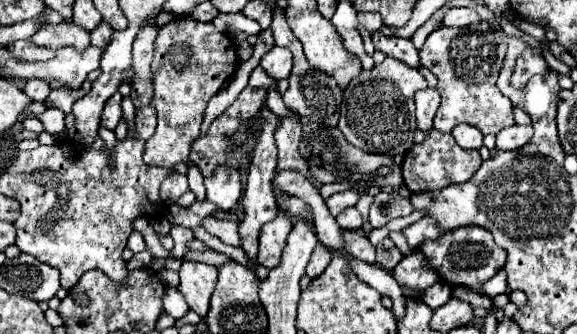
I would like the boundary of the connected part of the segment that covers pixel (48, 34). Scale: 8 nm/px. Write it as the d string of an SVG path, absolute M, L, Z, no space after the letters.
M75 22L71 24L47 24L41 30L37 30L31 38L31 44L45 46L45 48L63 48L63 46L75 46L77 50L85 50L89 46L89 32L83 32Z

